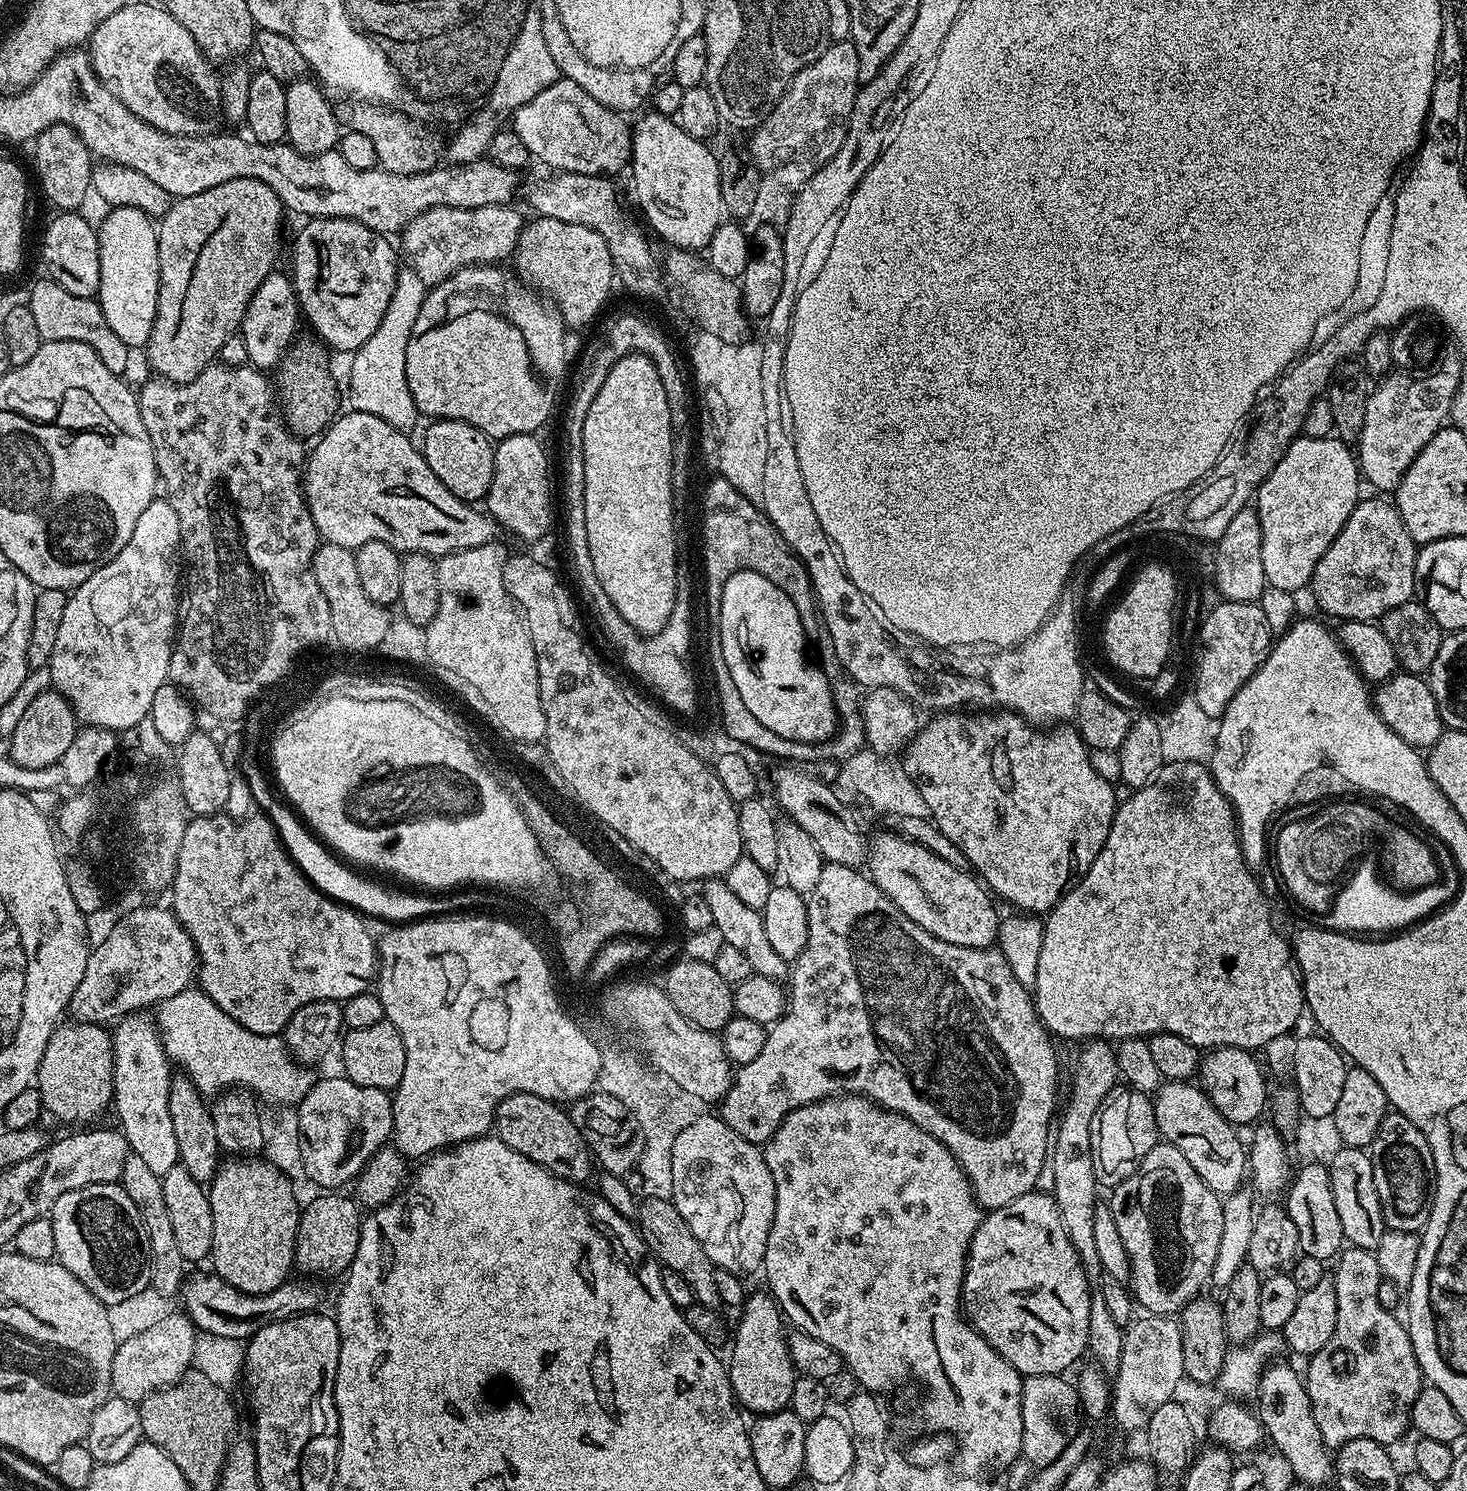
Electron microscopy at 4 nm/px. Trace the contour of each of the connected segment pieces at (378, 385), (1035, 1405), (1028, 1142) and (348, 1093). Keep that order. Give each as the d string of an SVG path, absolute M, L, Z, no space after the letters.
M401 267L396 276L390 306L386 306L386 314L382 314L378 330L374 330L374 334L366 338L358 351L351 353L352 365L348 368L347 407L353 412L374 414L374 418L390 422L390 426L405 434L411 433L416 420L421 419L420 411L414 406L410 386L406 382L406 345L410 342L410 330L414 330L414 322L418 322L418 310L422 310L425 295L426 286L422 278L418 278L412 268Z
M1030 1375L1024 1377L1022 1386L1022 1446L1020 1447L1023 1459L1033 1468L1039 1469L1054 1462L1066 1448L1069 1437L1065 1435L1061 1426L1056 1422L1058 1418L1068 1418L1078 1414L1079 1396L1076 1385L1063 1375Z
M825 863L822 874L818 874L818 882L814 886L814 890L807 893L808 902L808 921L810 922L810 934L806 938L806 950L802 950L802 954L798 954L798 958L794 961L790 968L790 981L792 980L792 988L790 984L790 999L787 1009L783 1016L767 1029L768 1037L762 1046L758 1058L754 1058L754 1062L749 1064L741 1064L735 1069L732 1088L726 1093L723 1100L719 1101L718 1116L730 1125L742 1138L750 1141L750 1143L763 1146L774 1134L774 1130L778 1130L778 1126L785 1118L794 1110L798 1110L807 1104L813 1104L819 1100L825 1100L827 1096L839 1096L841 1094L855 1094L858 1096L866 1096L876 1104L880 1104L883 1108L889 1108L891 1112L902 1114L906 1118L910 1118L910 1122L914 1122L918 1126L922 1126L922 1130L929 1132L934 1138L938 1138L938 1142L942 1142L950 1150L950 1154L954 1154L956 1161L962 1166L962 1170L968 1176L968 1181L972 1183L972 1192L976 1195L976 1201L979 1202L981 1209L991 1210L993 1208L1001 1208L1007 1206L1009 1202L1014 1202L1014 1198L1022 1198L1022 1194L1033 1191L1038 1182L1038 1174L1042 1169L1042 1164L1046 1159L1046 1138L1050 1135L1050 1129L1053 1127L1054 1118L1057 1115L1058 1104L1056 1108L1056 1048L1053 1037L1044 1029L1044 1023L1040 1020L1040 1016L1036 1013L1034 996L1022 982L1014 976L1014 971L1010 968L999 947L991 948L967 948L966 946L954 946L950 942L942 942L942 938L934 938L926 930L922 930L922 926L918 926L914 922L910 922L910 918L906 918L906 914L902 914L902 910L898 910L898 906L894 906L894 902L890 902L890 898L886 898L886 894L882 894L879 886L873 882L860 868L851 868L850 866L842 866L841 864Z
M343 1074L329 1080L317 1079L312 1089L300 1099L298 1111L294 1124L298 1129L306 1174L324 1190L340 1190L343 1184L351 1185L368 1167L368 1159L389 1143L392 1134L392 1096L377 1088L358 1086Z

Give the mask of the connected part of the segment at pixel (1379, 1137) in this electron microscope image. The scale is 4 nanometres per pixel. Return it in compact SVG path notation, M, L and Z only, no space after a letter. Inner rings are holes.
M1392 1110L1385 1116L1378 1134L1372 1140L1370 1155L1385 1229L1419 1233L1430 1218L1436 1197L1436 1167L1427 1136L1418 1130L1418 1126L1414 1126L1414 1122L1410 1122L1410 1118Z

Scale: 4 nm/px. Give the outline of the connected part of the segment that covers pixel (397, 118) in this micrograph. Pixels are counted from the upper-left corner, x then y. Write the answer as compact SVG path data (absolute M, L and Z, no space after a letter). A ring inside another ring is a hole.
M344 102L336 108L336 119L347 131L366 134L374 142L378 153L378 165L394 174L418 174L429 172L442 160L442 140L431 136L424 128L419 128L415 119L405 119L395 111L380 106L369 106L364 102Z

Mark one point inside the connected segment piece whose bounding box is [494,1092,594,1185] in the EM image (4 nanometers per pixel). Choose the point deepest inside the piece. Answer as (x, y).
(536, 1127)

